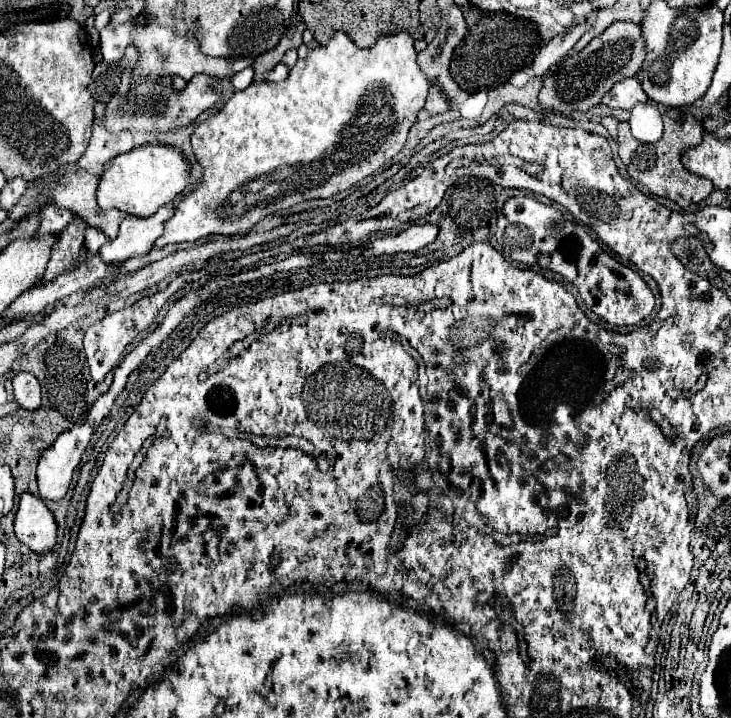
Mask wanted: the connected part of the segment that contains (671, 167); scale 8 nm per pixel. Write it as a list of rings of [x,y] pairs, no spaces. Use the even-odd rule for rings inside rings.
[[[668,109],[662,115],[662,119],[664,119],[664,135],[654,145],[646,145],[646,143],[636,141],[630,133],[630,125],[620,123],[618,125],[618,155],[624,161],[624,165],[628,169],[628,175],[632,179],[640,181],[652,195],[666,197],[666,199],[674,201],[676,205],[680,205],[682,209],[688,209],[688,207],[698,205],[700,201],[704,201],[714,189],[708,179],[690,175],[682,167],[682,161],[680,161],[682,153],[686,149],[692,149],[694,145],[700,145],[700,141],[704,137],[704,127],[702,127],[700,119],[696,119],[692,113],[686,113],[682,109]]]

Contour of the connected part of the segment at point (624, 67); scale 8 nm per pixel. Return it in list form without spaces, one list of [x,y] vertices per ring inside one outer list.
[[[620,21],[612,23],[602,35],[598,35],[582,53],[566,57],[558,71],[544,79],[544,87],[540,89],[540,103],[548,109],[566,113],[566,111],[588,111],[598,105],[602,97],[620,81],[634,77],[644,63],[642,35],[636,23]]]

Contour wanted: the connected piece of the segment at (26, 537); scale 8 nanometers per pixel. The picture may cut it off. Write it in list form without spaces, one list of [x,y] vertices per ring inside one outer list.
[[[22,493],[14,521],[16,537],[34,553],[44,555],[56,545],[56,521],[52,511],[36,495]]]

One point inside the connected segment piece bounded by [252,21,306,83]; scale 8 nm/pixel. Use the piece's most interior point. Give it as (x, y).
(263, 65)

